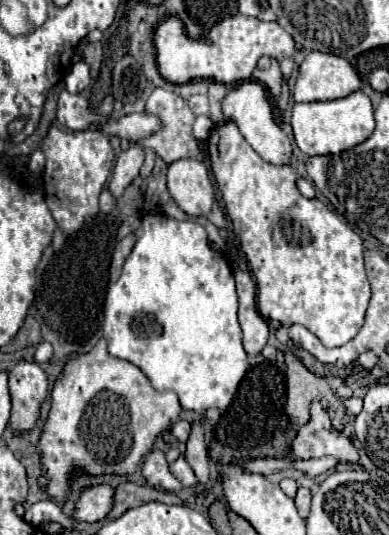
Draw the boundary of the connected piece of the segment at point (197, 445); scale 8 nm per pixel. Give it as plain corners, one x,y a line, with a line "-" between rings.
200,420
192,422
192,432
186,442
184,458
194,470
198,483
206,484
210,480
210,470
208,470
208,454
206,454
206,444
204,444
204,424

